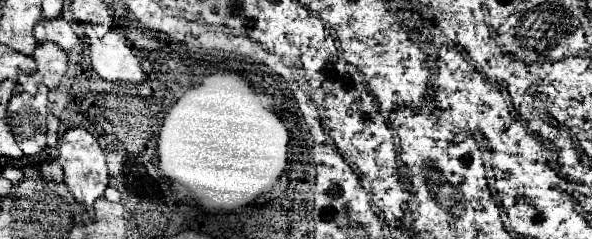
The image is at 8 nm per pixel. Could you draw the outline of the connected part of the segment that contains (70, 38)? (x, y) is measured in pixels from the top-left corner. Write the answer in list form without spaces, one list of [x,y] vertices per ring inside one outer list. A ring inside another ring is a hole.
[[[59,17],[55,21],[41,19],[39,25],[35,25],[35,37],[39,43],[49,43],[49,41],[55,43],[67,53],[79,43],[79,37],[73,33],[71,25],[63,17]]]

